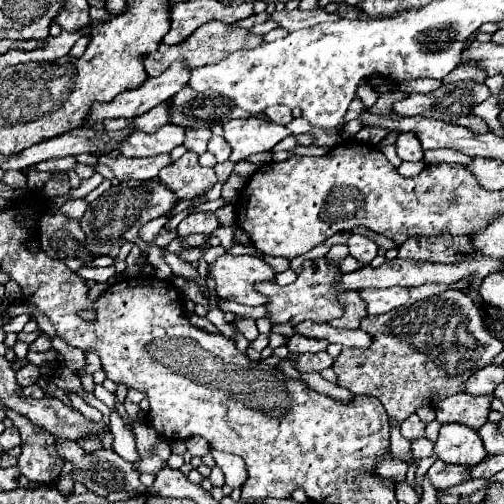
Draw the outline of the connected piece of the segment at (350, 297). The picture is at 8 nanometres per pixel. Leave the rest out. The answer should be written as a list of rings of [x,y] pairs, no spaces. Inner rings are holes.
[[[347,291],[341,295],[341,305],[345,307],[345,315],[332,320],[329,324],[335,328],[357,329],[361,319],[367,317],[365,301],[359,297],[357,291]]]

